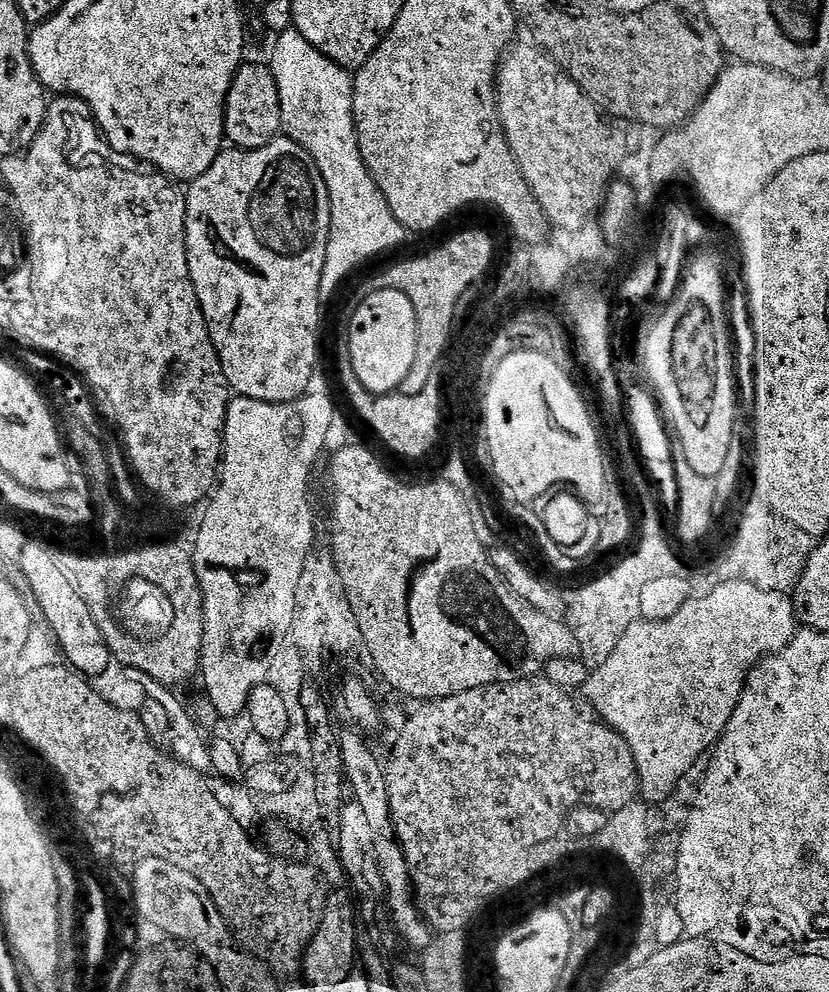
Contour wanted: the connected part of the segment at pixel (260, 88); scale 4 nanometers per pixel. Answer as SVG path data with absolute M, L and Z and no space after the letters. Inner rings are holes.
M250 60L240 65L227 94L225 113L229 115L225 137L233 147L262 149L279 137L283 131L281 98L278 96L277 80L267 63L258 64Z

